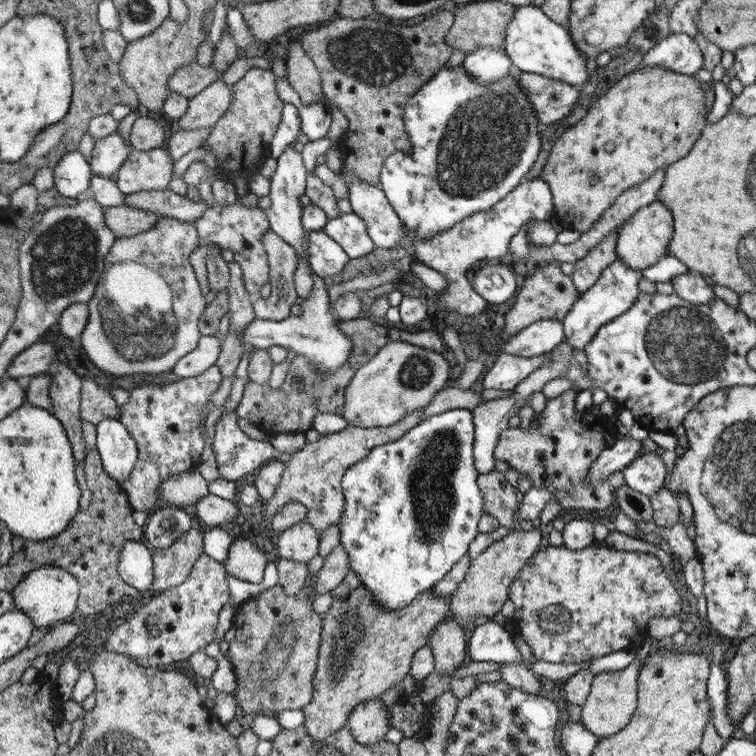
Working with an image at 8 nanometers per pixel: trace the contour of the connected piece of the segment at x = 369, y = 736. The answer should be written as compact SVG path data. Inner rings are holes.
M369 698L353 708L345 726L351 728L353 736L361 744L377 744L391 730L389 710L379 698Z

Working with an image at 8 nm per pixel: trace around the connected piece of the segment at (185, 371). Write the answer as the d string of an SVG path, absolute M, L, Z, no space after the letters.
M201 336L197 348L187 356L183 356L181 360L177 360L173 374L181 378L201 376L205 370L215 366L219 354L221 354L221 340L217 336Z

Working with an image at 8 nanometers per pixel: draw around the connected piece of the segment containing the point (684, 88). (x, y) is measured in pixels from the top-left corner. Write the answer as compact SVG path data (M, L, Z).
M637 68L635 72L617 80L609 92L605 92L605 96L595 98L597 102L593 102L587 116L561 134L561 138L553 144L545 168L539 172L551 190L553 218L557 218L565 230L577 230L581 234L589 232L589 228L625 190L641 184L659 168L667 164L671 166L673 162L685 158L699 140L701 130L707 126L707 120L703 118L703 90L705 86L695 82L691 76L675 74L663 68Z

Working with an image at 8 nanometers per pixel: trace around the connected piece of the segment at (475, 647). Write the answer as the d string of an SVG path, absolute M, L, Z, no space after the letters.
M481 620L469 628L467 656L473 662L503 662L503 664L523 664L513 638L507 636L503 626L493 620Z

